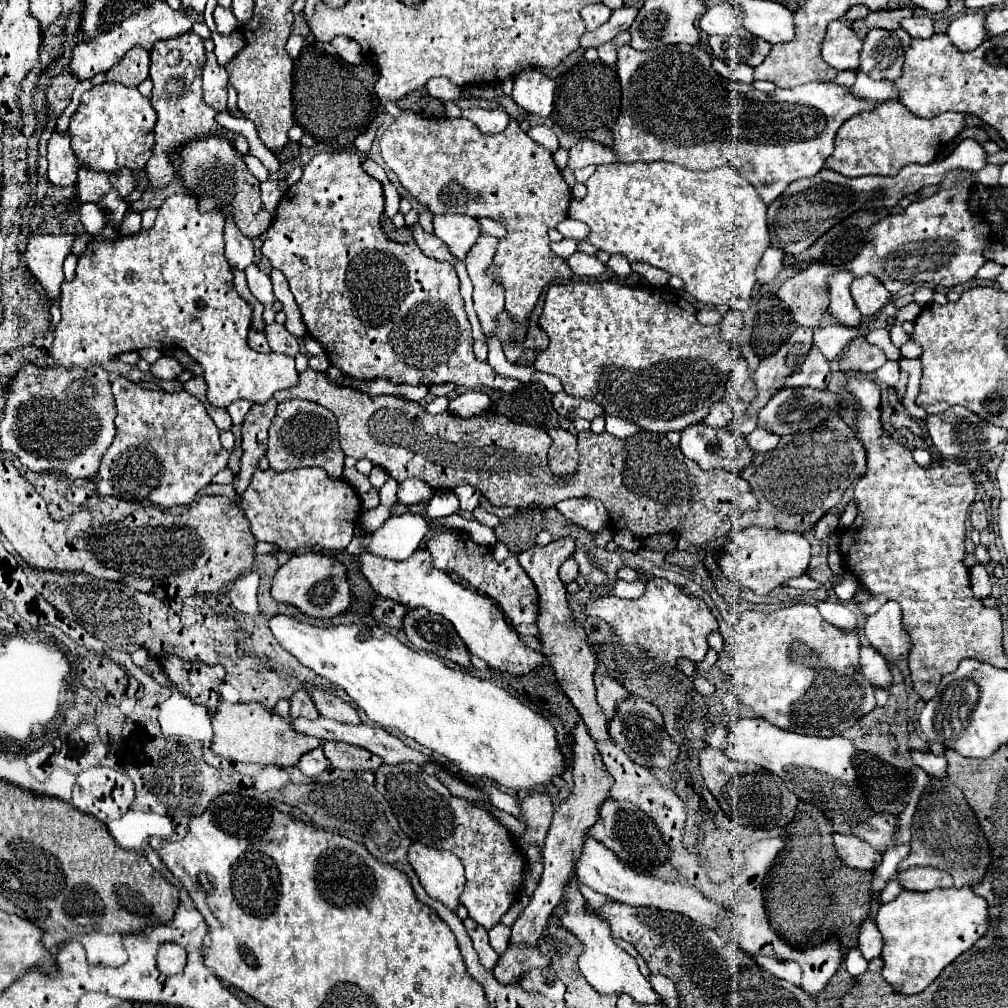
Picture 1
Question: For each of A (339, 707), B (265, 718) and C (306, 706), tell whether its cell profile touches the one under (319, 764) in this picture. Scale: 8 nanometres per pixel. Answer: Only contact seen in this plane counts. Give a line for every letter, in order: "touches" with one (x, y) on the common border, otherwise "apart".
A: apart
B: touches (307, 751)
C: apart

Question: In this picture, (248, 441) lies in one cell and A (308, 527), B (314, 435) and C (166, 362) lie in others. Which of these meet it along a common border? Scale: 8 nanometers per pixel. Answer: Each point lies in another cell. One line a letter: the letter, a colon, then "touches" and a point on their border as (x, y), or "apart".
A: touches (250, 481)
B: touches (269, 428)
C: apart

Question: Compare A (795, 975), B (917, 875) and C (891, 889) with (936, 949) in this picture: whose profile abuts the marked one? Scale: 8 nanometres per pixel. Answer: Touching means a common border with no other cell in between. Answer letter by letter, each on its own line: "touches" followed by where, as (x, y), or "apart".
A: apart
B: touches (927, 891)
C: touches (892, 899)

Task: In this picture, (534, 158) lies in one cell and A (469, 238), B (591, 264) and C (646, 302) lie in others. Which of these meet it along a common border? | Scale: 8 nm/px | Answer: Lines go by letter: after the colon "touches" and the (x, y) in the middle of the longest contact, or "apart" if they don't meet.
A: touches (458, 212)
B: touches (570, 268)
C: touches (556, 281)

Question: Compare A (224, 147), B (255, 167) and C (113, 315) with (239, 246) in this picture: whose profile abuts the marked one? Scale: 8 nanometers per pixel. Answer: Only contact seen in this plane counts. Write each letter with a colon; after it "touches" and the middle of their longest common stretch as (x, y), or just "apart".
A: touches (235, 221)
B: apart
C: touches (223, 239)

